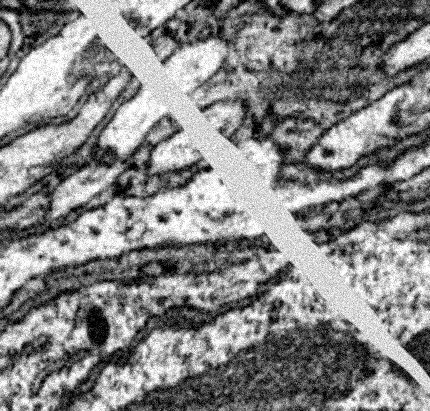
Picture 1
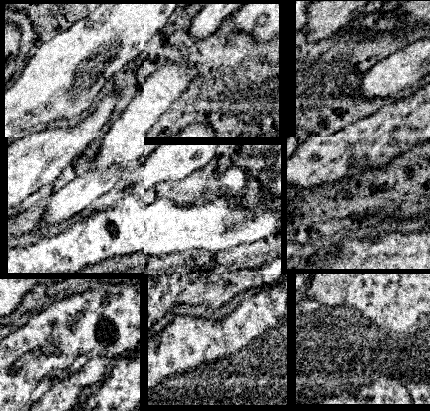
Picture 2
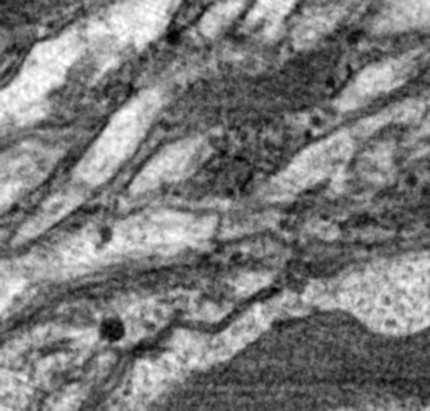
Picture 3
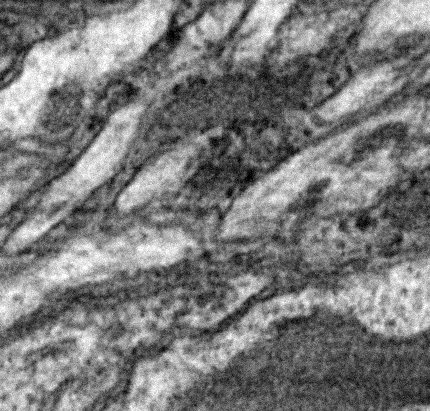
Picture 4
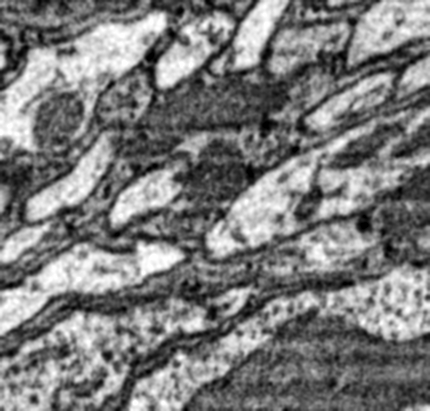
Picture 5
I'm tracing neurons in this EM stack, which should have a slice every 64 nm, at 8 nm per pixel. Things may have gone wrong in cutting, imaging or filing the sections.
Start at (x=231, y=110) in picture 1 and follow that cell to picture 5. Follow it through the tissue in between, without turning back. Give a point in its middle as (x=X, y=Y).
(x=158, y=188)

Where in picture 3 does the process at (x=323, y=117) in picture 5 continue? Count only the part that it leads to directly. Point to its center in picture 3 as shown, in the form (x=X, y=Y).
(x=385, y=76)

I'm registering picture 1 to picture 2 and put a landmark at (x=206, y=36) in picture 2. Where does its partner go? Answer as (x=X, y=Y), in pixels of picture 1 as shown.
(x=221, y=26)

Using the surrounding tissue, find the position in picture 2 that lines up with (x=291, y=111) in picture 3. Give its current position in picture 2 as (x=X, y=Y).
(x=300, y=111)

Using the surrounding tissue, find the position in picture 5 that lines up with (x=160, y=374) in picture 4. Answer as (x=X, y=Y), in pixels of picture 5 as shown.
(x=160, y=374)

